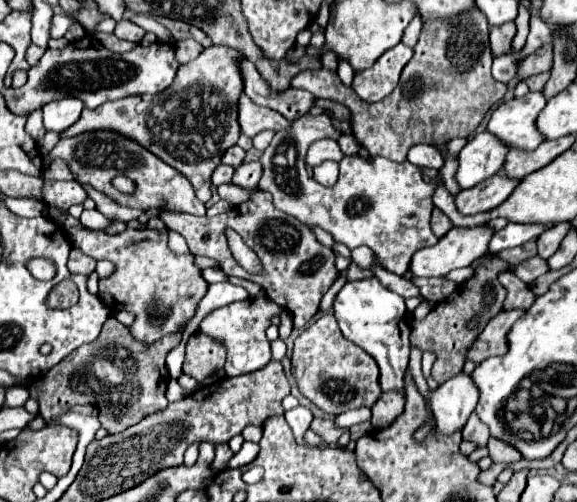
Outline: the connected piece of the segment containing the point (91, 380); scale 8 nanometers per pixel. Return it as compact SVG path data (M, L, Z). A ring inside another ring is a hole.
M109 317L101 329L101 337L93 345L81 345L49 373L29 385L29 393L39 399L39 413L49 423L71 409L73 405L91 403L99 409L99 419L109 433L121 433L131 425L137 425L151 413L167 407L165 389L169 371L165 367L167 353L181 343L181 333L169 335L151 347L135 341L127 327Z

